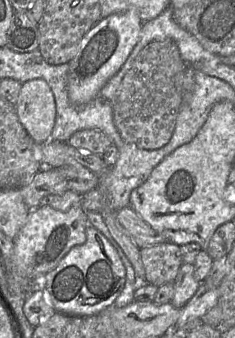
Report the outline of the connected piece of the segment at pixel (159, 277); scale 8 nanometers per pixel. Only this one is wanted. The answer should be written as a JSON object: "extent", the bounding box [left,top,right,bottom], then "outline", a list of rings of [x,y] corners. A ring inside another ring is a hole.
{"extent":[140,242,183,286],"outline":[[[171,242],[140,248],[140,255],[145,269],[145,281],[155,286],[173,283],[183,264],[180,246]]]}

